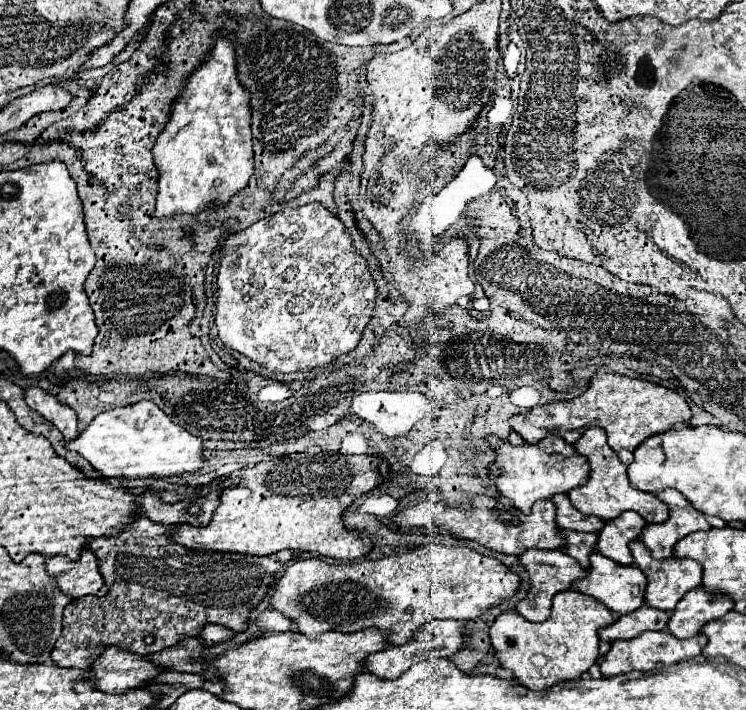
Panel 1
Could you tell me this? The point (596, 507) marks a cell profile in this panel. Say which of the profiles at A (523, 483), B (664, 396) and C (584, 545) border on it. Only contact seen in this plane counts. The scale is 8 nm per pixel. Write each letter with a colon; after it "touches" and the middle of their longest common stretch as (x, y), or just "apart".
A: touches (588, 466)
B: touches (605, 433)
C: apart

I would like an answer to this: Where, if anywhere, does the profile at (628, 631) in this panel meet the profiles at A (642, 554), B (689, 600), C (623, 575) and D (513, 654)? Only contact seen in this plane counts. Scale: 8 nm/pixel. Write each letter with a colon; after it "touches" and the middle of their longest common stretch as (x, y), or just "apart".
A: touches (656, 608)
B: touches (667, 621)
C: touches (632, 611)
D: touches (603, 626)

